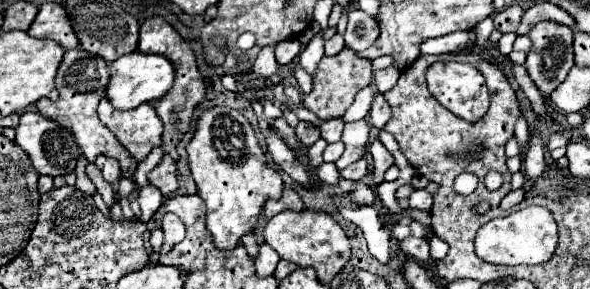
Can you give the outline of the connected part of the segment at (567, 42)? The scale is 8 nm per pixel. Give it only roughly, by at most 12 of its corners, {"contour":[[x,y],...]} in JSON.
{"contour":[[541,21],[525,69],[549,97],[573,63],[573,31]]}

